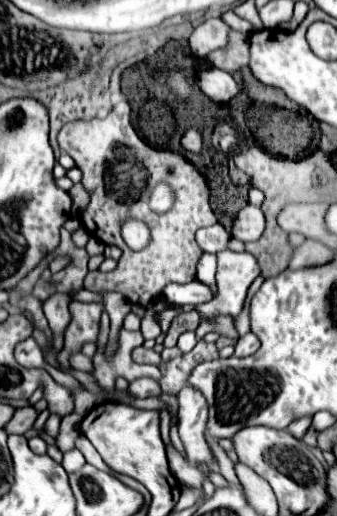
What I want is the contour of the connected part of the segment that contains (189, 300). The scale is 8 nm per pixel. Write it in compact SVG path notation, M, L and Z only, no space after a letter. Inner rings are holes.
M192 282L192 284L168 284L162 290L162 296L166 298L166 302L170 304L178 304L178 306L196 306L202 302L212 300L212 290L202 284L202 282Z

